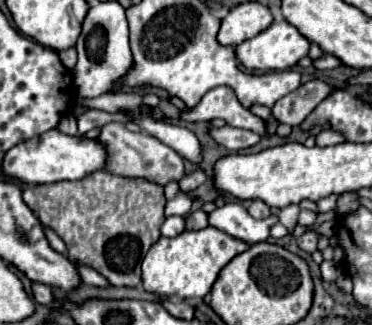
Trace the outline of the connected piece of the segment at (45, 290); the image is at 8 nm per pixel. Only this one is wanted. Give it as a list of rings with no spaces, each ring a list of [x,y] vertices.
[[[32,284],[32,292],[34,292],[34,300],[36,302],[40,302],[40,304],[44,304],[44,306],[48,306],[48,304],[52,304],[54,302],[54,290],[50,288],[50,286],[44,286],[44,284]]]

